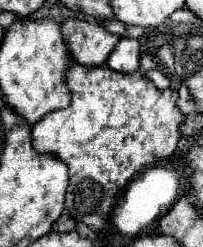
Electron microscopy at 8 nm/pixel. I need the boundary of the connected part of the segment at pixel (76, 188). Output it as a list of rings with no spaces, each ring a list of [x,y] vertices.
[[[69,65],[65,71],[65,83],[71,89],[71,105],[63,111],[55,111],[37,123],[31,131],[33,149],[39,153],[55,155],[69,167],[69,189],[65,195],[65,213],[75,221],[85,223],[93,231],[101,231],[109,223],[111,207],[115,205],[115,195],[125,191],[129,181],[143,173],[157,161],[169,159],[179,143],[179,127],[183,123],[183,113],[177,107],[177,91],[159,91],[151,79],[143,77],[143,71],[117,73],[109,67],[83,67]]]

